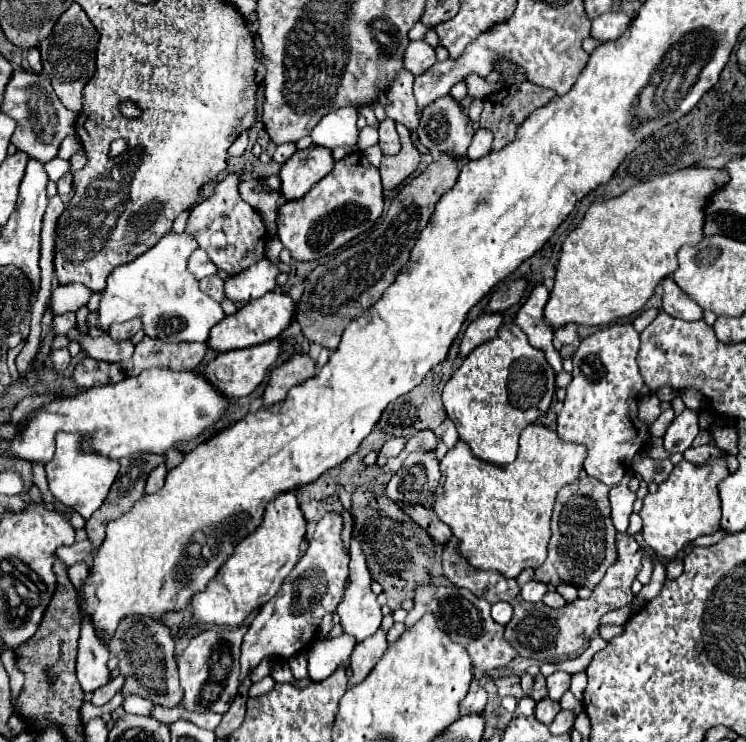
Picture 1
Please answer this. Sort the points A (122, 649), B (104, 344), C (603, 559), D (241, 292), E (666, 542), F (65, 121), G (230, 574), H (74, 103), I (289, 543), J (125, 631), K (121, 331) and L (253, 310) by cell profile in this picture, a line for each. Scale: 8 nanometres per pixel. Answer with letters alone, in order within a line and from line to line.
A J
B
C
D
E
F
G I
H
K
L

